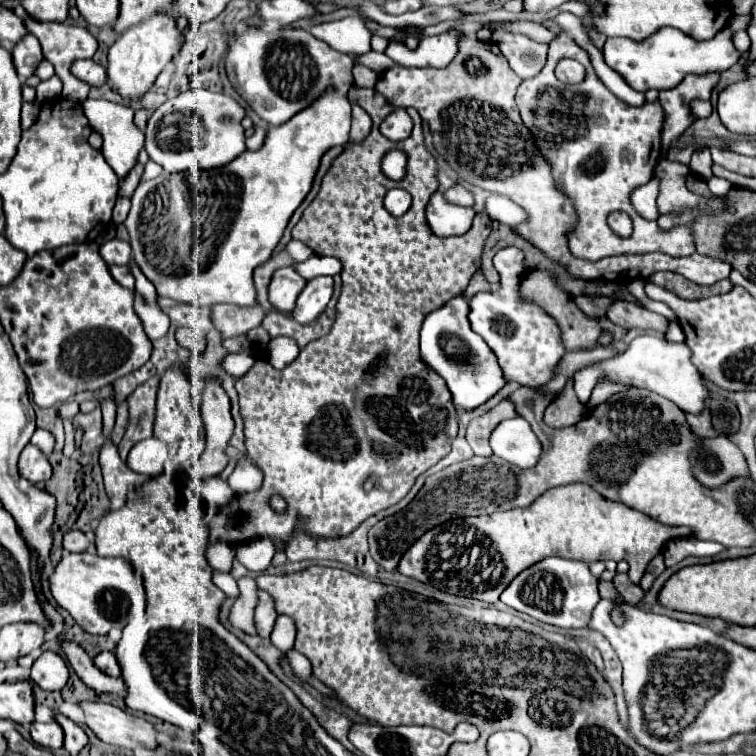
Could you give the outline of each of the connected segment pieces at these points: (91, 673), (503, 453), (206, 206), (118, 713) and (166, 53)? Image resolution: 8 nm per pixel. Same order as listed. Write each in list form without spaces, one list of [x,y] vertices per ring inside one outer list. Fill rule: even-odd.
[[[61,640],[61,650],[65,652],[69,664],[77,672],[77,676],[91,686],[95,692],[123,692],[125,694],[125,684],[121,678],[109,678],[105,676],[89,658],[89,654],[73,640]]]
[[[509,418],[497,424],[489,438],[491,450],[495,456],[517,468],[533,468],[541,456],[541,442],[531,430],[531,424],[521,418]]]
[[[329,88],[321,98],[317,98],[317,102],[299,110],[285,124],[275,128],[271,126],[257,152],[243,152],[239,158],[221,168],[201,172],[201,208],[197,210],[197,220],[187,232],[167,232],[173,236],[173,242],[155,242],[155,232],[159,234],[159,228],[155,228],[155,178],[141,182],[131,198],[131,210],[125,220],[133,248],[133,262],[163,298],[195,306],[215,306],[219,302],[255,306],[257,294],[253,286],[253,270],[271,258],[291,214],[311,190],[321,156],[333,146],[345,146],[349,142],[349,130],[351,104],[345,94]]]
[[[85,700],[79,702],[79,706],[85,714],[83,722],[93,730],[99,740],[127,750],[135,750],[137,746],[153,750],[157,746],[157,732],[147,720],[127,714],[125,710],[105,702]]]
[[[163,12],[151,16],[143,24],[125,30],[109,50],[107,80],[111,90],[121,98],[139,100],[145,92],[153,88],[155,78],[165,68],[165,64],[179,52],[179,48],[181,48],[181,30],[177,28],[175,20],[165,16]]]

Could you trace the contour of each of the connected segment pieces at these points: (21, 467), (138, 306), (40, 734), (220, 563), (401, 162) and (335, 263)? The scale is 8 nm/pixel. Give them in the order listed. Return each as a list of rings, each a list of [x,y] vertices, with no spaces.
[[[29,442],[19,456],[17,472],[21,478],[29,480],[31,484],[39,484],[39,482],[45,482],[51,478],[51,464],[49,464],[47,456]]]
[[[137,296],[135,298],[135,310],[137,310],[149,338],[163,338],[167,334],[169,316],[159,306],[149,306]]]
[[[33,722],[31,736],[33,736],[33,742],[37,742],[39,746],[49,748],[49,750],[63,746],[63,732],[61,732],[57,722],[49,722],[49,724]]]
[[[215,542],[215,544],[209,544],[207,548],[207,560],[213,570],[229,572],[233,558],[235,558],[235,548],[225,542]]]
[[[391,150],[385,154],[383,158],[383,172],[387,178],[391,180],[401,180],[405,176],[405,164],[407,164],[407,156],[401,150]]]
[[[313,256],[313,258],[305,260],[305,262],[295,264],[295,268],[297,268],[297,272],[299,272],[303,278],[311,280],[311,278],[315,278],[315,276],[335,276],[335,274],[341,272],[343,266],[341,266],[341,262],[339,262],[337,258],[333,258],[333,256]]]

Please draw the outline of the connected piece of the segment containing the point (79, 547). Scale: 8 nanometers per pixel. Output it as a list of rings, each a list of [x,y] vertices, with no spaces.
[[[71,530],[63,536],[63,548],[67,552],[85,552],[87,538],[81,530]]]

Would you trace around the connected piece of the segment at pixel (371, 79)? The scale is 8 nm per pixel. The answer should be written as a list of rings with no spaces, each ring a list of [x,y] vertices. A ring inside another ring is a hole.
[[[361,64],[353,68],[353,78],[355,78],[355,86],[363,86],[363,88],[373,88],[377,82],[377,74]]]

